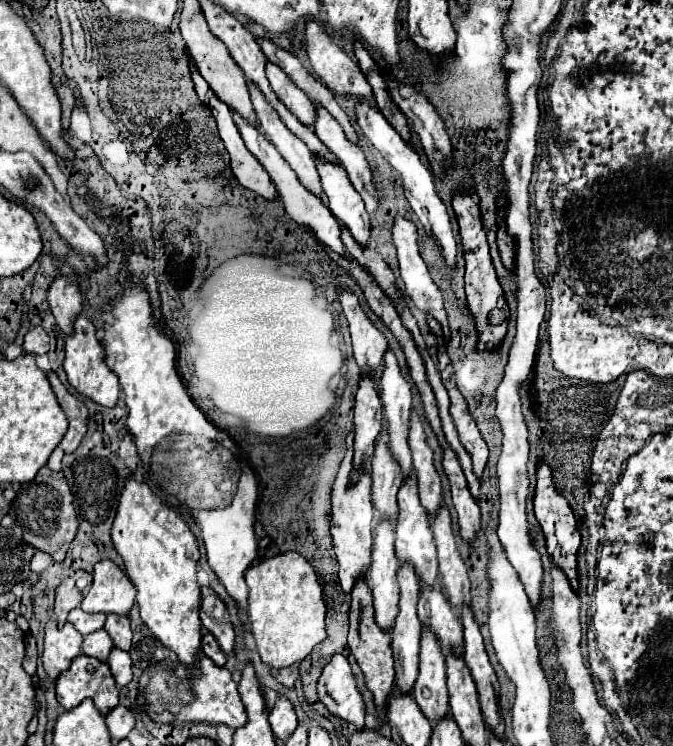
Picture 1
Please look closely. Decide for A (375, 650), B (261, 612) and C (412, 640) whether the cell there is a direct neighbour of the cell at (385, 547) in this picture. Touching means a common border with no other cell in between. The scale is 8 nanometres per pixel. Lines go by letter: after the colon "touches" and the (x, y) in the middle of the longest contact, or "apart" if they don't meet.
A: touches (373, 606)
B: apart
C: touches (399, 597)

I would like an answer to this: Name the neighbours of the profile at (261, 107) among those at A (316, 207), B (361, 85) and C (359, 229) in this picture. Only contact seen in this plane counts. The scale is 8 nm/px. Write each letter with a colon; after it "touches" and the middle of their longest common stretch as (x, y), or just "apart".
A: touches (288, 163)
B: apart
C: touches (319, 178)

